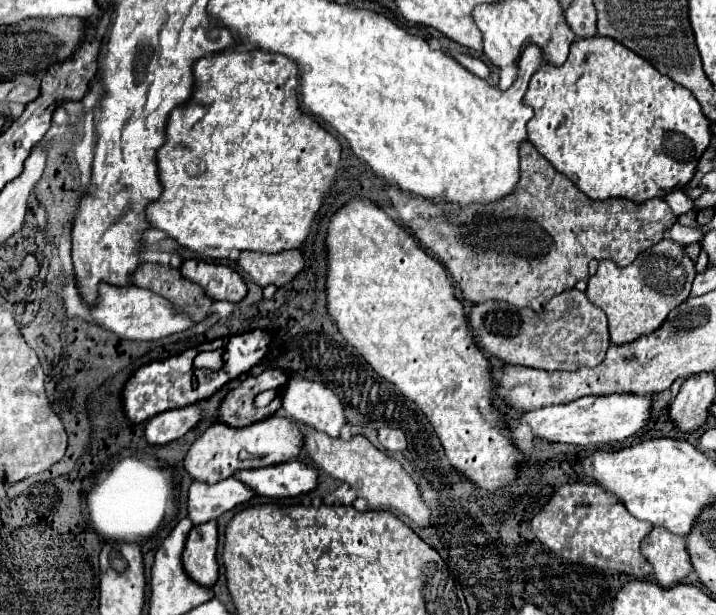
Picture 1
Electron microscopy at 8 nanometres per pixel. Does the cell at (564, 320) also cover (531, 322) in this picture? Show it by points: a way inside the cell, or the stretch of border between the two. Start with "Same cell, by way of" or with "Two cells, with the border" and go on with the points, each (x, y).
Same cell, by way of (562, 322)

